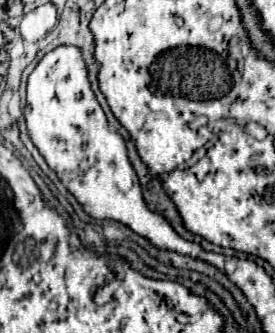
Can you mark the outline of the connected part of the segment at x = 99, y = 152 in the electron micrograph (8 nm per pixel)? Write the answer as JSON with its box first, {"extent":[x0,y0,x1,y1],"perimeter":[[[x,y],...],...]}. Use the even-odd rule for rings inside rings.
{"extent":[24,45,224,269],"perimeter":[[[62,45],[42,57],[28,77],[28,105],[24,117],[32,143],[90,217],[120,221],[158,249],[200,257],[202,261],[224,269],[224,255],[208,253],[198,243],[182,239],[162,215],[156,215],[144,203],[142,187],[136,171],[132,171],[126,143],[118,131],[110,131],[108,127],[108,119],[90,87],[88,67],[80,47]]]}

